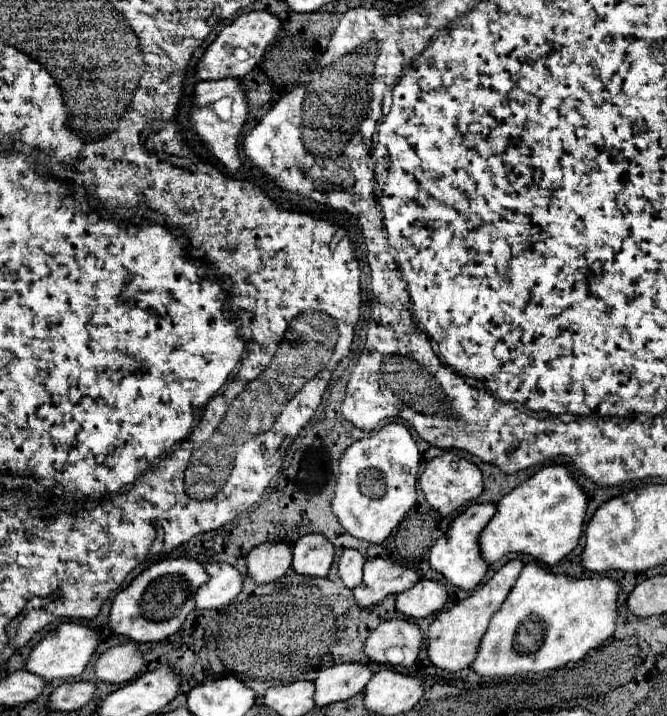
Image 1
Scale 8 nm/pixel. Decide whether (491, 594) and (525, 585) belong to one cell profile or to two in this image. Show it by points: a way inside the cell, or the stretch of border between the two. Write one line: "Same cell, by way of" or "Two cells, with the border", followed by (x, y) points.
Two cells, with the border (470, 667), (470, 664), (476, 657), (480, 642), (488, 629), (492, 616), (502, 607), (504, 600), (508, 597), (511, 587), (516, 583), (525, 564)

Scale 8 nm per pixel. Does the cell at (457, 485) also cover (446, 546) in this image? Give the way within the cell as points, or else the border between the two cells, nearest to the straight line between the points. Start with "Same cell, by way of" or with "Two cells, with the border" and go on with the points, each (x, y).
Two cells, with the border (451, 518), (456, 512), (460, 512), (460, 510), (467, 508), (471, 503), (475, 502)

